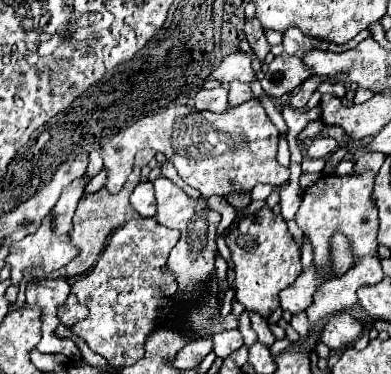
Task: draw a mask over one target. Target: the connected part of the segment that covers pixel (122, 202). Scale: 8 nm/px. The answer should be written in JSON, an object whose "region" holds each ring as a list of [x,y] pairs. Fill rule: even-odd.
{"region":[[[141,150],[135,158],[135,168],[129,176],[129,180],[125,182],[123,190],[119,194],[109,194],[107,190],[99,190],[95,194],[87,194],[79,200],[79,206],[77,206],[77,212],[75,212],[75,226],[77,226],[77,248],[79,248],[79,254],[73,258],[66,266],[60,268],[57,272],[53,272],[47,275],[47,279],[65,277],[70,278],[79,276],[79,274],[85,274],[93,262],[97,262],[101,250],[105,248],[105,242],[107,238],[113,234],[113,230],[117,230],[117,226],[123,226],[127,220],[133,220],[133,218],[139,218],[137,210],[131,206],[129,202],[129,194],[133,192],[133,188],[141,182],[141,170],[155,158],[155,150]]]}

